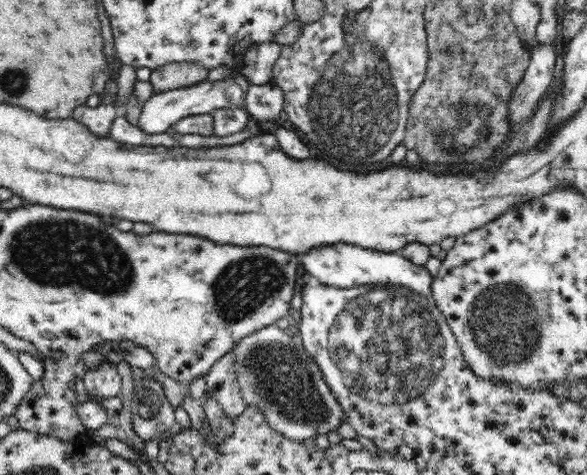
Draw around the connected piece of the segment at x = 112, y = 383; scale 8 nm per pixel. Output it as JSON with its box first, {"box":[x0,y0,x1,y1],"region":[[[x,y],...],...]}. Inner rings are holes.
{"box":[82,360,121,398],"region":[[[102,360],[98,368],[87,370],[82,379],[87,392],[95,398],[112,398],[121,394],[121,377],[118,375],[115,364]]]}

